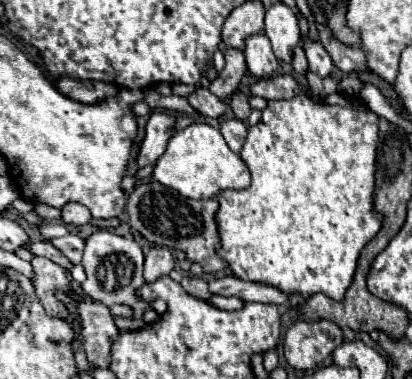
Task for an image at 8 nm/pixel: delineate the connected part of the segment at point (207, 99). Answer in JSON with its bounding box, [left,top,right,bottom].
[188,89,230,117]

